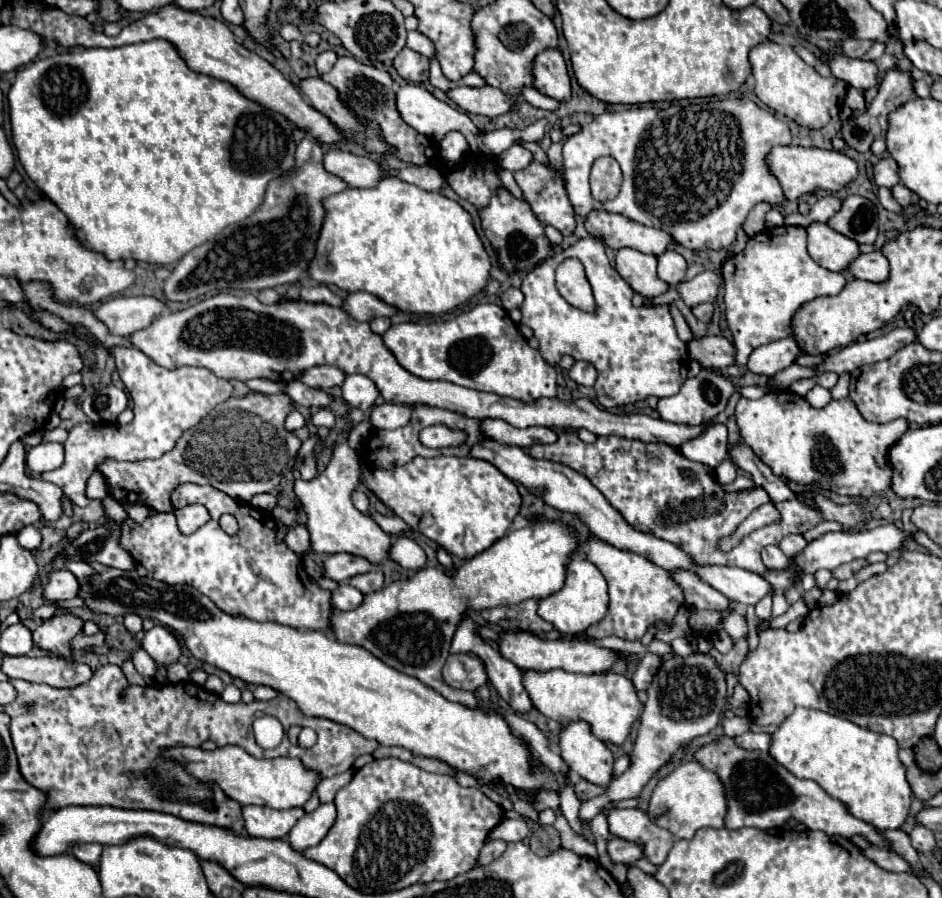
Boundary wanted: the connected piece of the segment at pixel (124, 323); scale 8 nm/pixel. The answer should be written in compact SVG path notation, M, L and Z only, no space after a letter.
M114 297L94 309L94 317L102 321L112 335L130 335L140 327L148 327L152 319L166 311L166 303L154 297Z

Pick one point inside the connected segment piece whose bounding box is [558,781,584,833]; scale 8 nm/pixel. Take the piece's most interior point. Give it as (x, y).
(569, 804)

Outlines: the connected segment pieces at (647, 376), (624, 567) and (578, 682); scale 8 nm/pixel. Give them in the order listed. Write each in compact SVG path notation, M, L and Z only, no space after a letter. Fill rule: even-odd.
M580 239L562 253L548 257L524 277L520 289L526 295L520 307L522 325L534 331L544 359L556 365L564 355L570 355L592 363L598 373L594 385L596 399L604 409L632 405L648 397L670 397L676 395L680 383L684 383L688 373L686 343L676 333L668 305L634 307L634 291L610 265L600 239ZM566 257L580 259L586 273L590 273L590 285L596 299L596 309L592 313L572 307L556 289L554 273Z
M596 537L580 543L578 551L584 553L586 559L590 559L602 571L608 583L608 595L610 595L608 615L596 627L590 627L586 631L594 639L616 635L620 639L638 641L642 639L644 631L652 623L656 623L656 619L674 619L678 607L684 603L682 591L670 579L668 571L664 571L662 567L656 567L652 561L644 559L642 555L616 549Z
M528 671L528 675L522 675L522 681L532 705L542 715L556 719L560 723L582 719L590 723L594 735L604 743L622 745L628 739L634 721L642 713L642 703L636 695L632 681L626 675L618 673L582 675L566 671L548 671L544 675L536 675L536 671Z

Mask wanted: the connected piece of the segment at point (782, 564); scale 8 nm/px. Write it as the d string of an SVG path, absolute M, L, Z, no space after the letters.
M764 547L762 561L764 561L764 565L768 569L776 569L776 571L788 571L788 569L792 569L792 561L778 547Z

